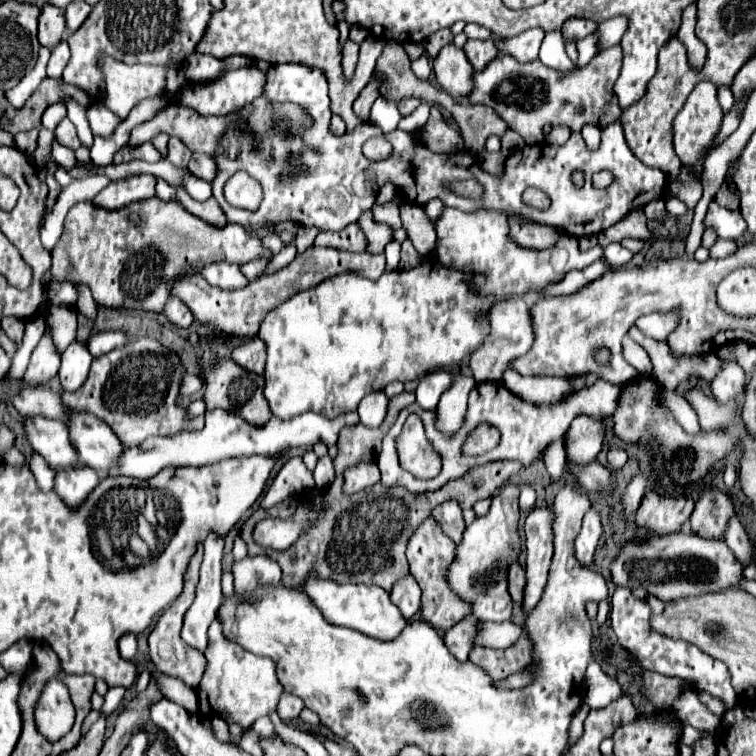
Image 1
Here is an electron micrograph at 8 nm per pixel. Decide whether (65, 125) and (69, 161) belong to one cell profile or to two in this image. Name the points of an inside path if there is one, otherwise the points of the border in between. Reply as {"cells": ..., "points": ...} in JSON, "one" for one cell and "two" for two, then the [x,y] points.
{"cells":"two","points":[[55,139],[58,139],[59,143],[64,144],[64,146],[67,146],[68,148],[71,148],[74,151]]}

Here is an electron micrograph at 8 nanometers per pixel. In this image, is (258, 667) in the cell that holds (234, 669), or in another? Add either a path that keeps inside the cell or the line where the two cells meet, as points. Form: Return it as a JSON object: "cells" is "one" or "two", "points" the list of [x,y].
{"cells":"one","points":[[246,669]]}

